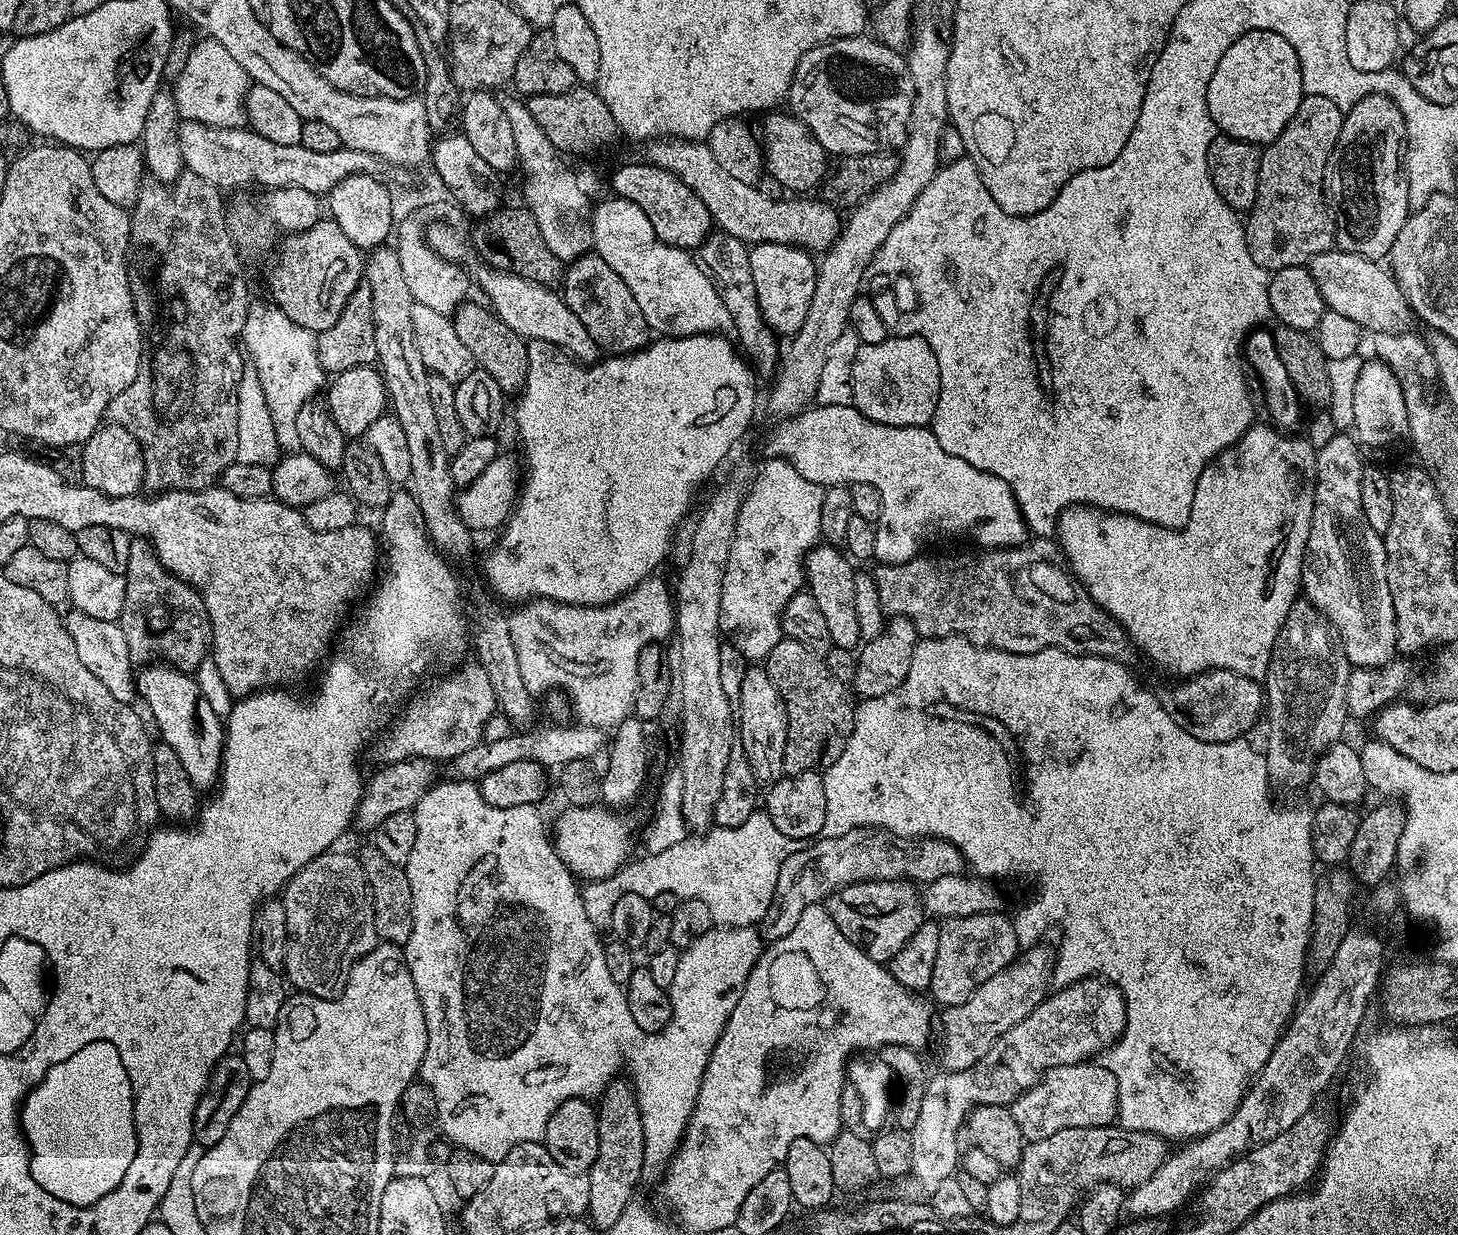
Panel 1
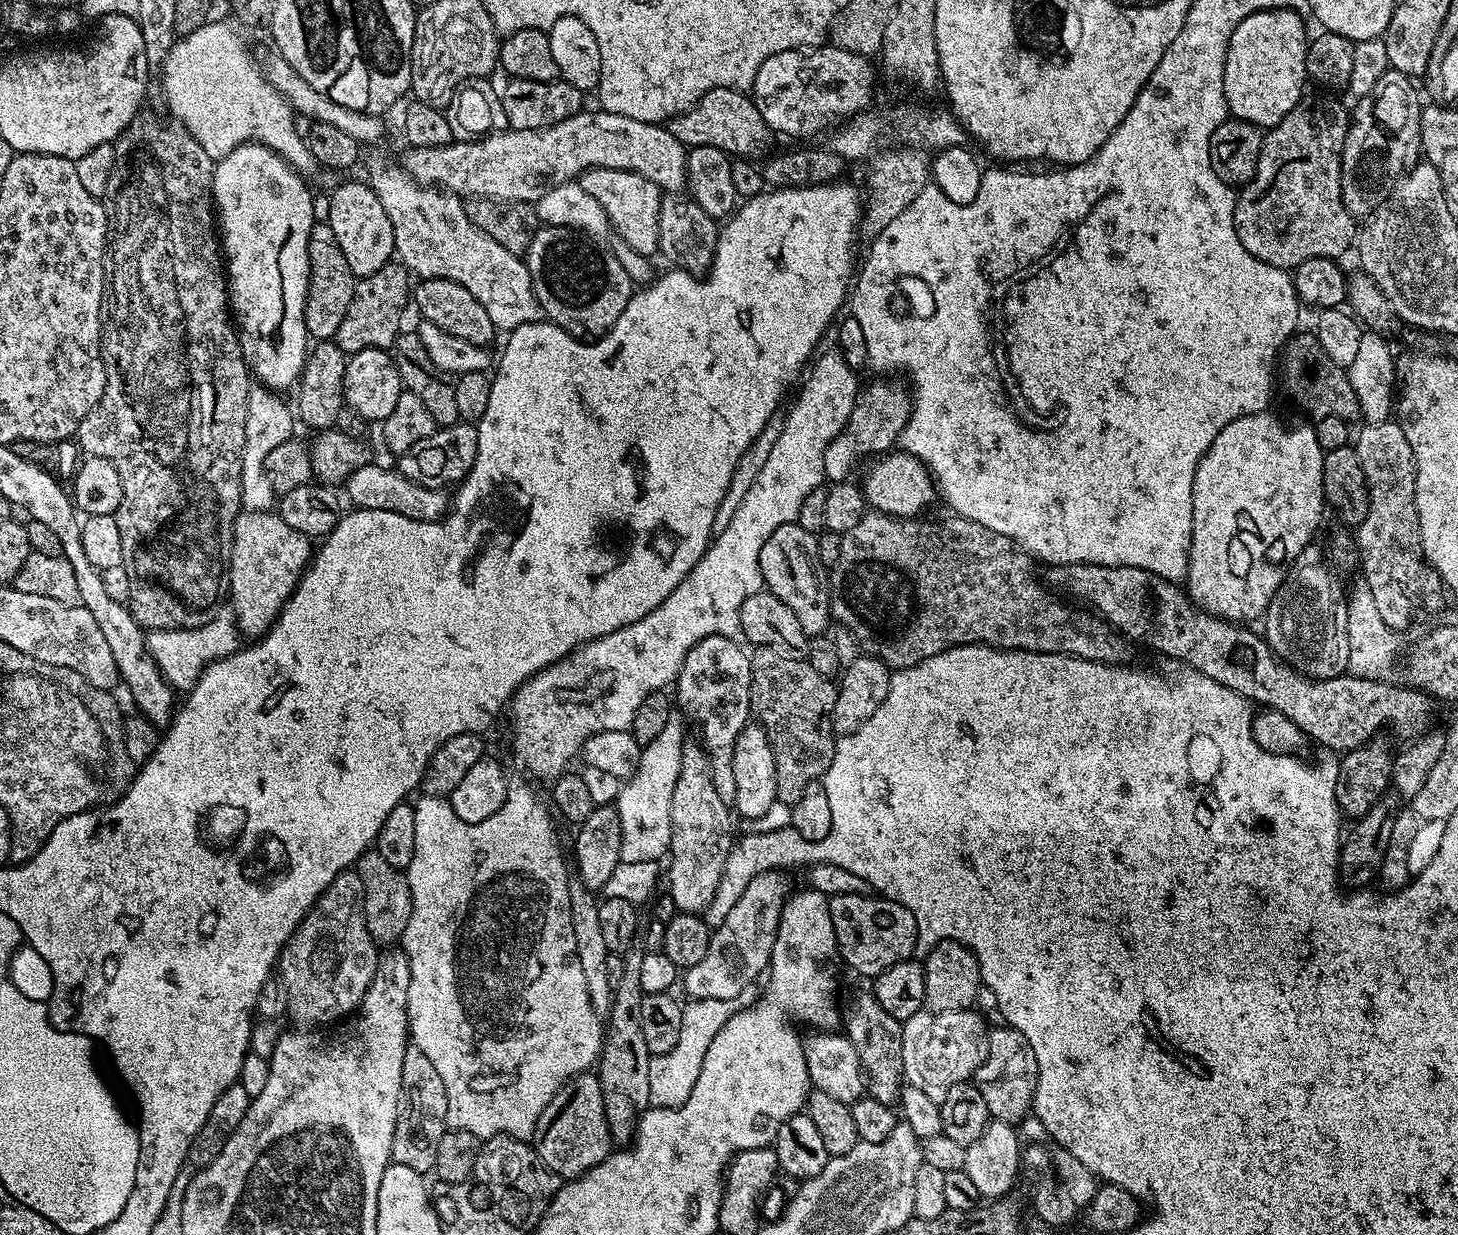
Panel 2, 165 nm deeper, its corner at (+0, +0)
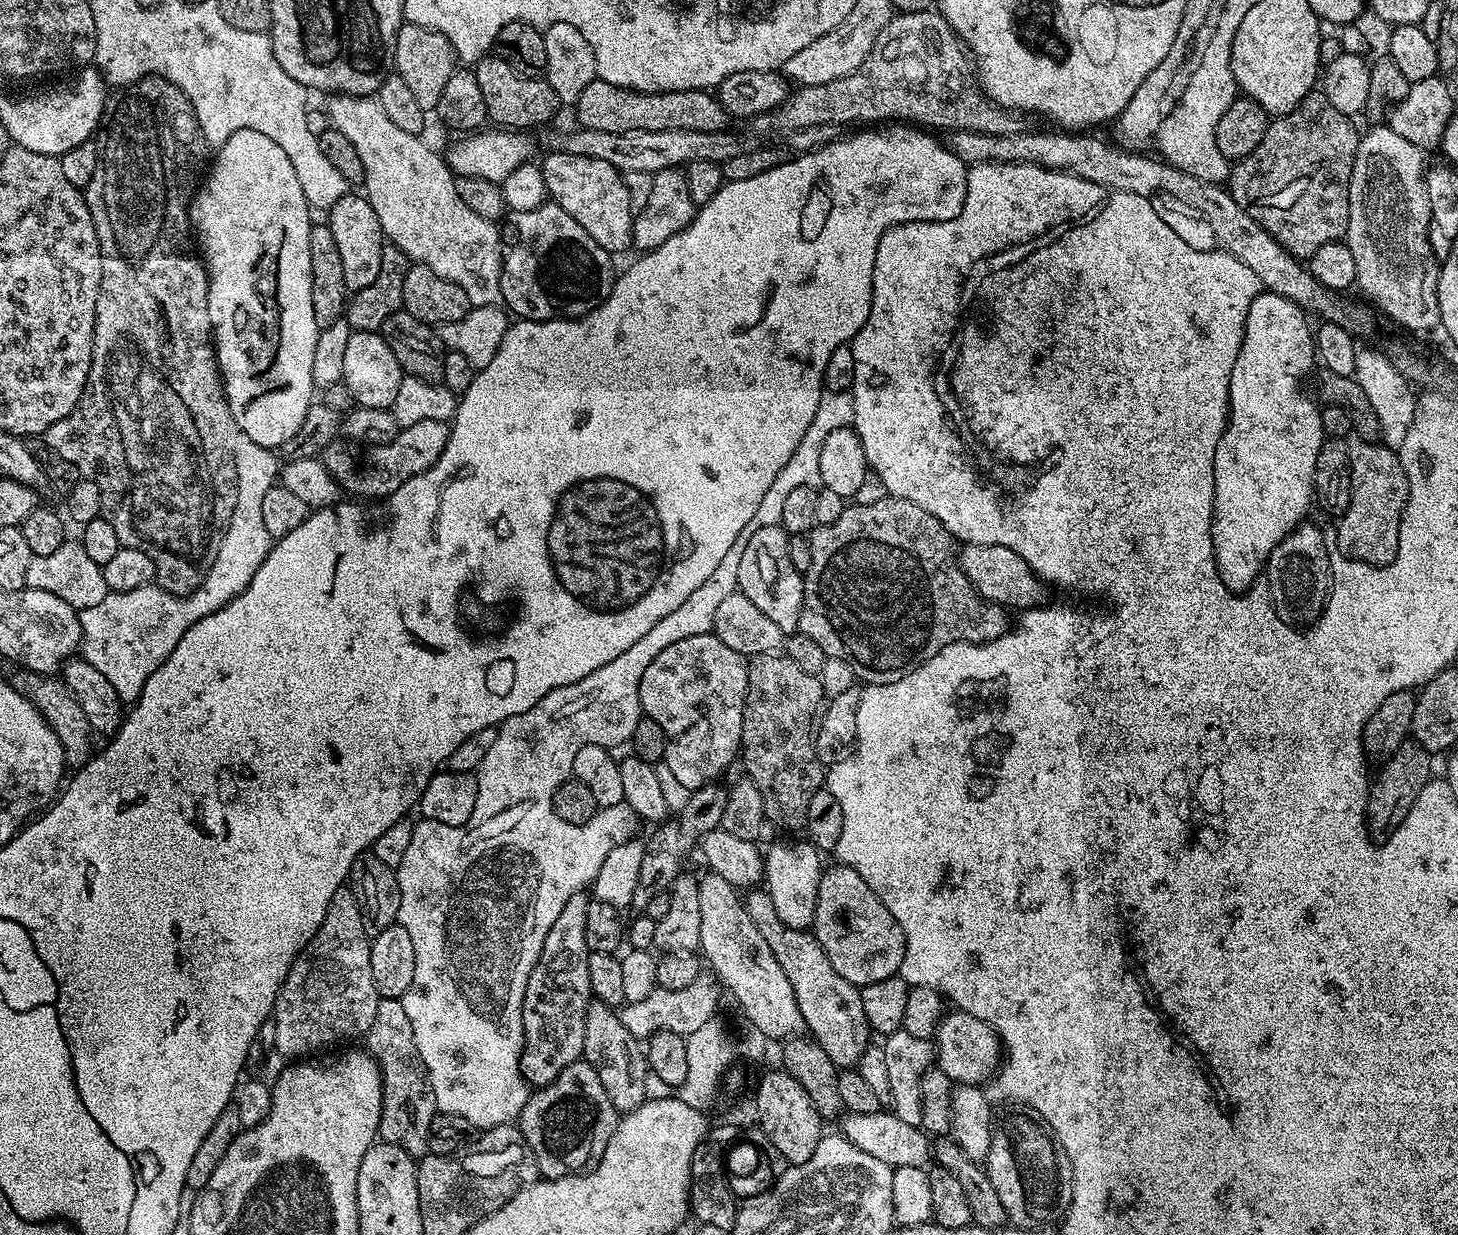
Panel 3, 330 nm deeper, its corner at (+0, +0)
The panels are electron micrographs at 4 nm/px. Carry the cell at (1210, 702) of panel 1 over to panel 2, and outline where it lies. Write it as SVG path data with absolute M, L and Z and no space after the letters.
M865 511L862 522L854 526L846 535L841 536L841 553L835 565L830 568L828 589L828 605L832 607L832 619L849 637L859 644L861 653L878 658L889 669L909 668L934 654L942 654L960 644L984 644L990 648L998 648L1006 652L1029 652L1031 654L1060 654L1077 656L1082 662L1098 660L1109 666L1120 666L1128 656L1129 641L1125 640L1115 628L1111 628L1101 620L1095 612L1083 607L1073 606L1065 602L1059 595L1053 594L1043 583L1036 581L1032 573L1033 557L1022 548L1016 547L1014 541L982 526L978 522L966 519L965 516L949 515L949 520L924 520L925 518L905 518L903 516L887 516L884 512Z

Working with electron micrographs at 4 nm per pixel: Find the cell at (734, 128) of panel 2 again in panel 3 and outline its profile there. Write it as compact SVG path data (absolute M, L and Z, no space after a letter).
M599 78L590 82L574 105L579 127L590 130L702 130L722 132L729 127L730 117L711 91L691 88L677 92L635 92L633 88L610 86Z

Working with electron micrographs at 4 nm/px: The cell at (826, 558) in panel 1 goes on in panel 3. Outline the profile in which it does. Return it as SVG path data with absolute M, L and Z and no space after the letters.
M780 524L762 526L746 542L742 550L742 559L738 562L737 589L766 618L770 618L786 634L796 634L800 630L800 615L804 601L804 578L802 572L795 568L788 549L789 535Z

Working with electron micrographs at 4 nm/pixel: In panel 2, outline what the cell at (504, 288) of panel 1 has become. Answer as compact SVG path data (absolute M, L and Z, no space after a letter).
M376 164L366 176L386 210L386 218L390 218L399 263L409 273L416 275L417 272L417 277L446 278L458 282L458 286L466 286L466 290L482 302L486 314L490 314L490 322L494 322L498 330L511 330L541 319L540 303L534 294L527 263L506 250L506 246L498 246L490 234L478 230L478 226L466 218L461 197L435 186L417 184L409 172L399 171Z

